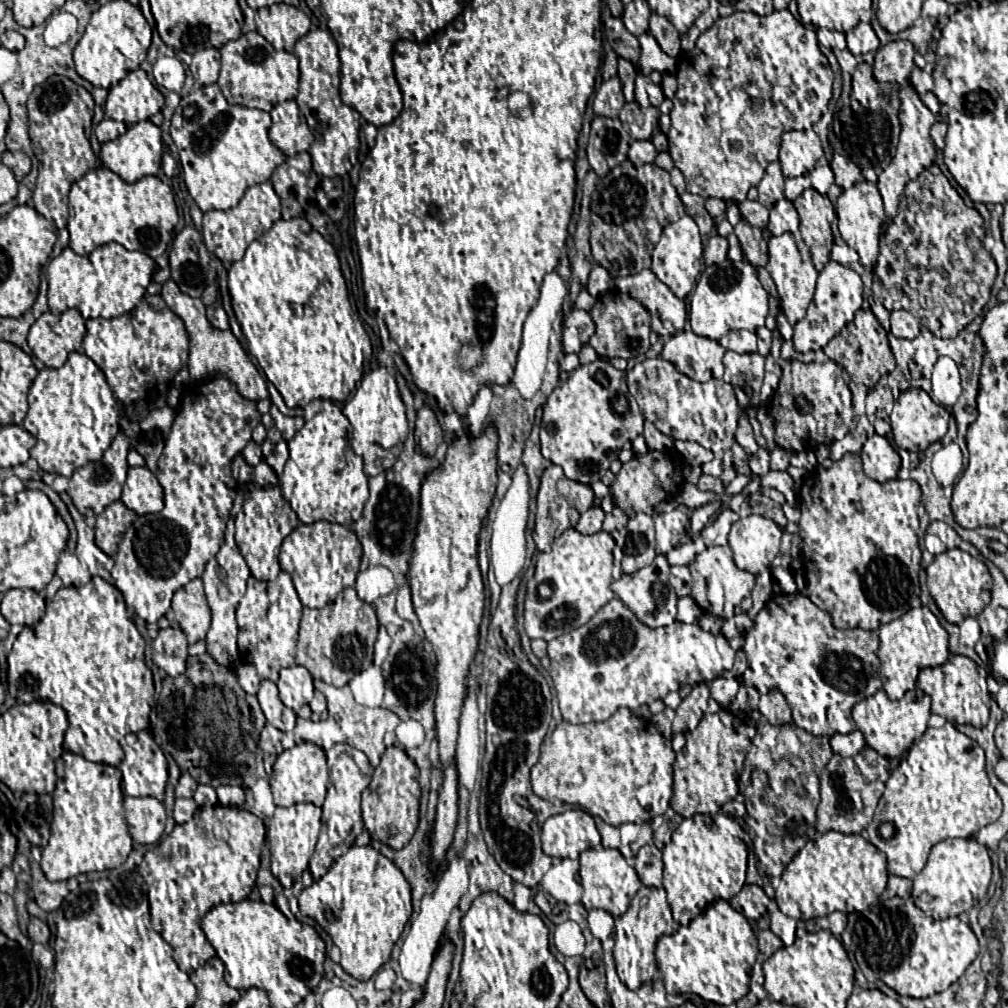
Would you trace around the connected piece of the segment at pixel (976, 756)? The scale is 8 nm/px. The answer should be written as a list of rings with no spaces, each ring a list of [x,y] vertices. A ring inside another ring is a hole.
[[[947,722],[941,728],[927,728],[927,732],[891,772],[867,832],[871,844],[887,856],[889,874],[915,878],[923,870],[929,850],[937,842],[955,836],[969,838],[999,816],[1001,800],[989,784],[983,750],[977,742]],[[883,822],[891,822],[895,826],[895,834],[889,840],[879,836],[879,824]]]

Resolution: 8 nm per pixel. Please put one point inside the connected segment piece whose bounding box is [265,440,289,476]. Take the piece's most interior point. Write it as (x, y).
(277, 458)

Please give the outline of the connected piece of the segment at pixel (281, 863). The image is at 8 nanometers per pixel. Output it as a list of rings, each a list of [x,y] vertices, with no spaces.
[[[293,804],[291,808],[277,808],[267,828],[269,836],[270,869],[283,888],[291,888],[295,880],[308,869],[309,858],[313,856],[317,836],[321,828],[321,808],[313,804]]]

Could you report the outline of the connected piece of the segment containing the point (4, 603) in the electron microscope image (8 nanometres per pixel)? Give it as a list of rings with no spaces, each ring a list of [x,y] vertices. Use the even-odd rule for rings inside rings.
[[[9,590],[1,600],[1,614],[9,624],[33,626],[45,614],[45,600],[35,590]]]

